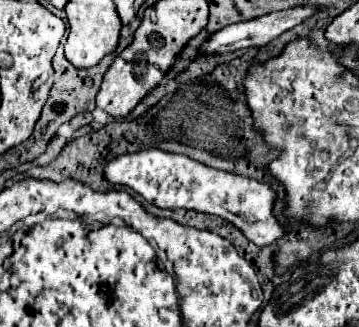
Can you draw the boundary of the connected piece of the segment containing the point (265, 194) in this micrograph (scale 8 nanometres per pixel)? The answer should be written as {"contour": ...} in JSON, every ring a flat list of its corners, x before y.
{"contour":[[160,149,124,153,108,161,102,175,108,183,128,187,142,195,146,201,154,203,156,207,162,209,184,207,200,213,218,215,232,223,236,229,240,229,244,237,258,247,266,247,288,233,288,229,272,215,276,191,270,185,244,175,206,167,198,161,192,161,186,155,174,155]]}

